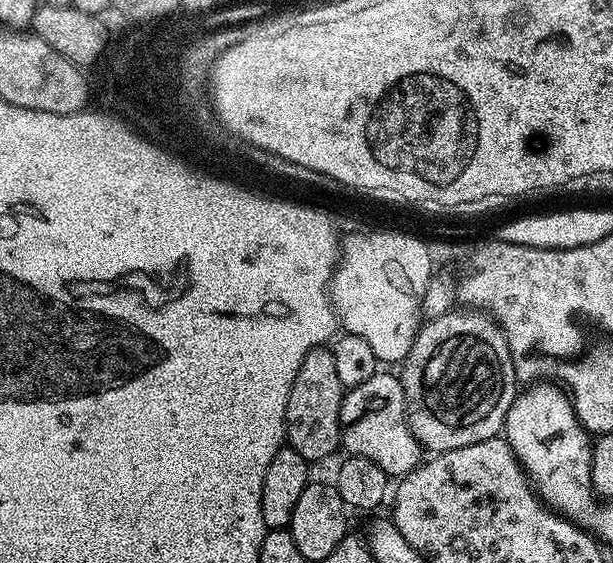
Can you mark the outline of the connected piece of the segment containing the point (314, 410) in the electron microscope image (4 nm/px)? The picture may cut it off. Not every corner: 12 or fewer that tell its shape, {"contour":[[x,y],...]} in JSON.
{"contour":[[331,348],[309,351],[282,429],[310,463],[341,448],[345,392]]}

